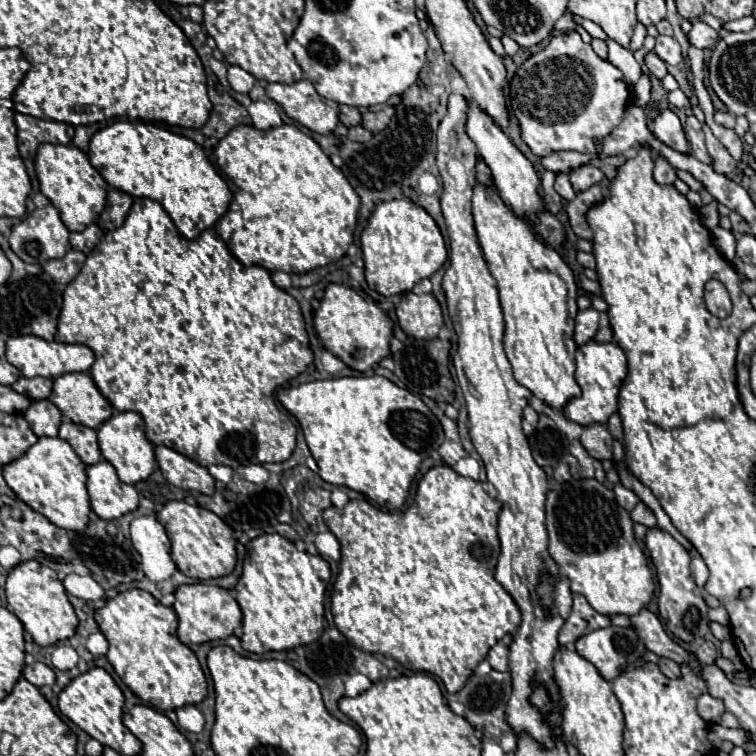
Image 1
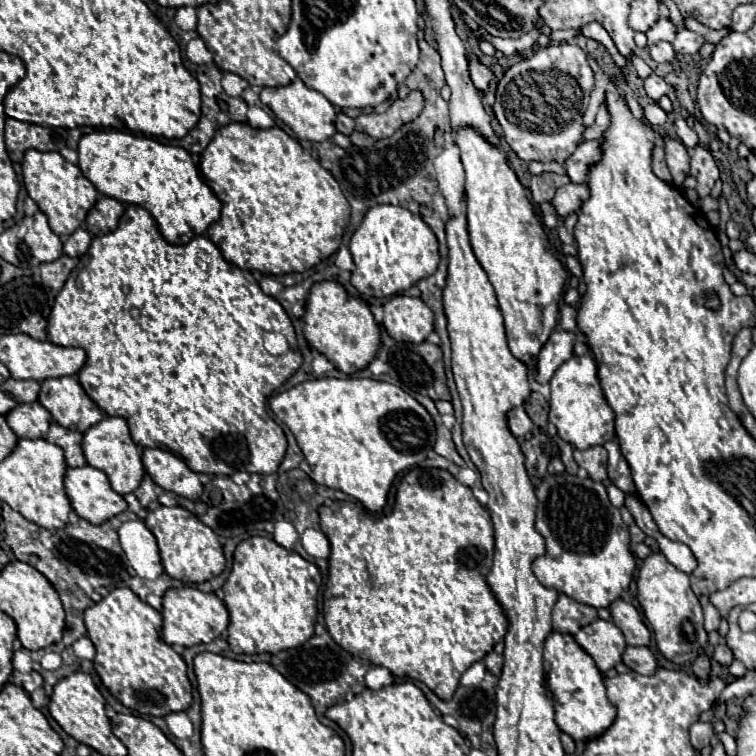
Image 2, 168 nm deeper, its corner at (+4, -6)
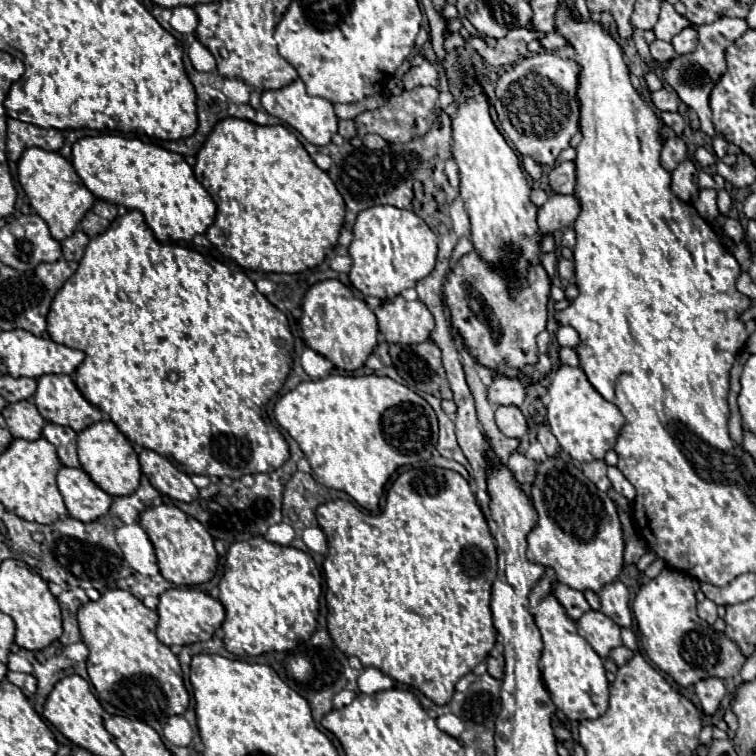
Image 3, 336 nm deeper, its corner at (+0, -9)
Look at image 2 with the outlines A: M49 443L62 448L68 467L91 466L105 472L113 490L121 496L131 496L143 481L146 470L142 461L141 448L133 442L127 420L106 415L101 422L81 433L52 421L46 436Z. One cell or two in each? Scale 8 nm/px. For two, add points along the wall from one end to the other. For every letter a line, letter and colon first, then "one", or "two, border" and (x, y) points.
A: two, border (83, 433), (81, 446), (87, 464)

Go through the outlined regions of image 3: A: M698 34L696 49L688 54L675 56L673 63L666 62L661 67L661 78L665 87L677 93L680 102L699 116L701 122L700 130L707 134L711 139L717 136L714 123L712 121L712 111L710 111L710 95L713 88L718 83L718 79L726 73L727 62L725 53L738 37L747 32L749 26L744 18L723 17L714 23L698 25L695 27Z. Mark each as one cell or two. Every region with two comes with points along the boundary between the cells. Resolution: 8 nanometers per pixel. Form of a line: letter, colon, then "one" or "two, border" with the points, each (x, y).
A: one

